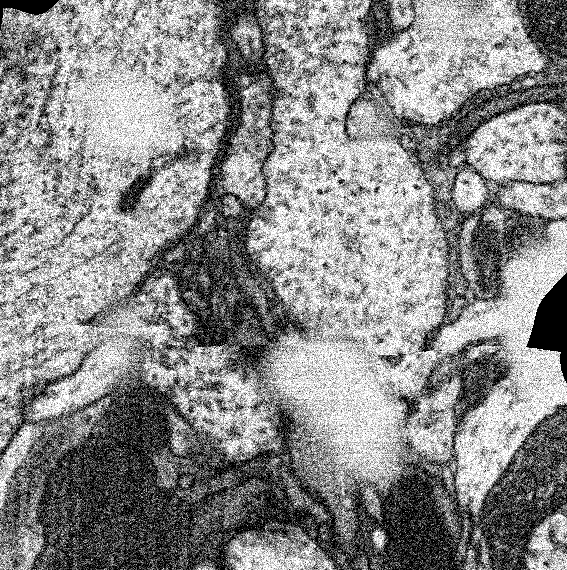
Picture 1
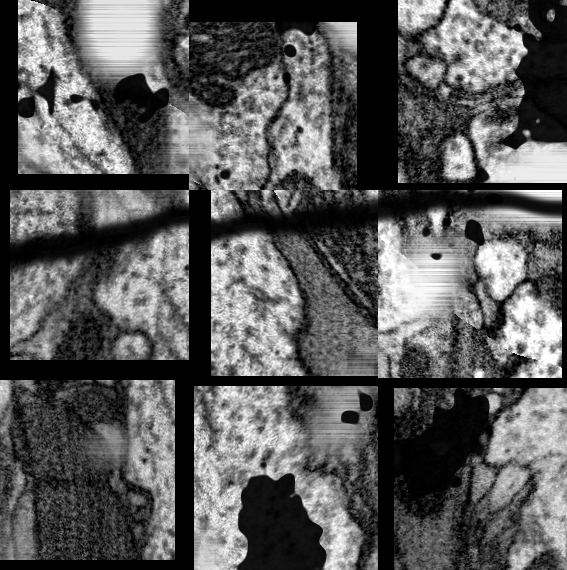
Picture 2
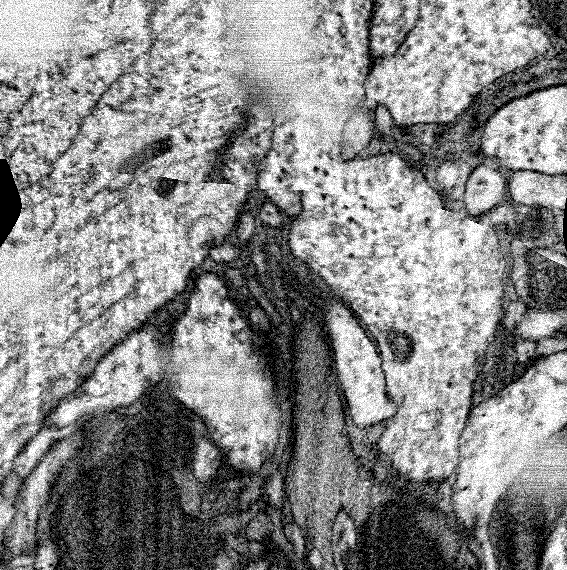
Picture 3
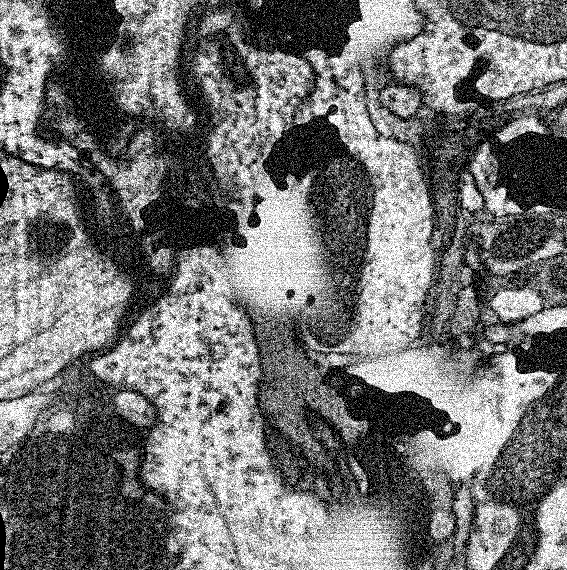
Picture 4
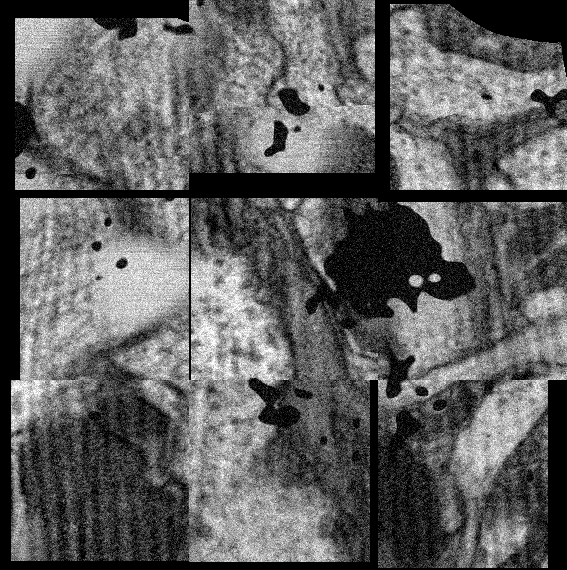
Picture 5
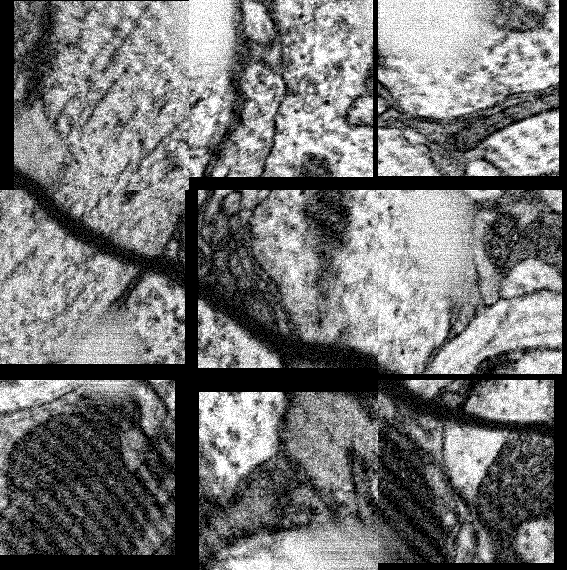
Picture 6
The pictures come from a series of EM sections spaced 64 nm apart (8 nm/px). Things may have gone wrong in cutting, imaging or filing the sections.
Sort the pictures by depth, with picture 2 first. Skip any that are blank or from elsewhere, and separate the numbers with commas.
2, 4, 5, 6, 1, 3

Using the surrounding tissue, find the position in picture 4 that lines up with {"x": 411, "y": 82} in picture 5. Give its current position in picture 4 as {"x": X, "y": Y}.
{"x": 429, "y": 68}

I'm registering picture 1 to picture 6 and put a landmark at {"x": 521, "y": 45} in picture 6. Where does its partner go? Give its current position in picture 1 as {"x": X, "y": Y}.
{"x": 475, "y": 34}

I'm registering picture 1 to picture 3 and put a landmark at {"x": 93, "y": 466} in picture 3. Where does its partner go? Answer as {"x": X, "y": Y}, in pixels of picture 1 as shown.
{"x": 83, "y": 454}

